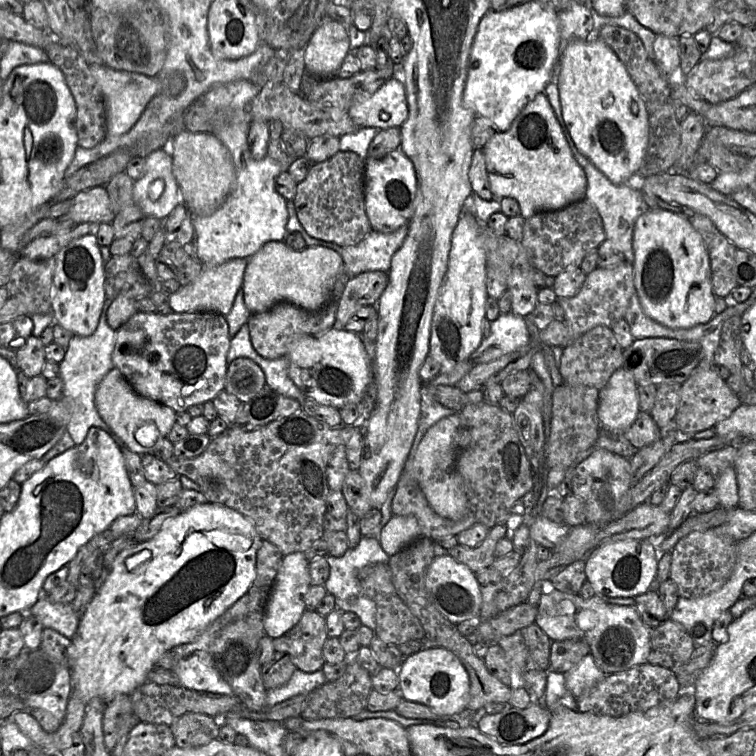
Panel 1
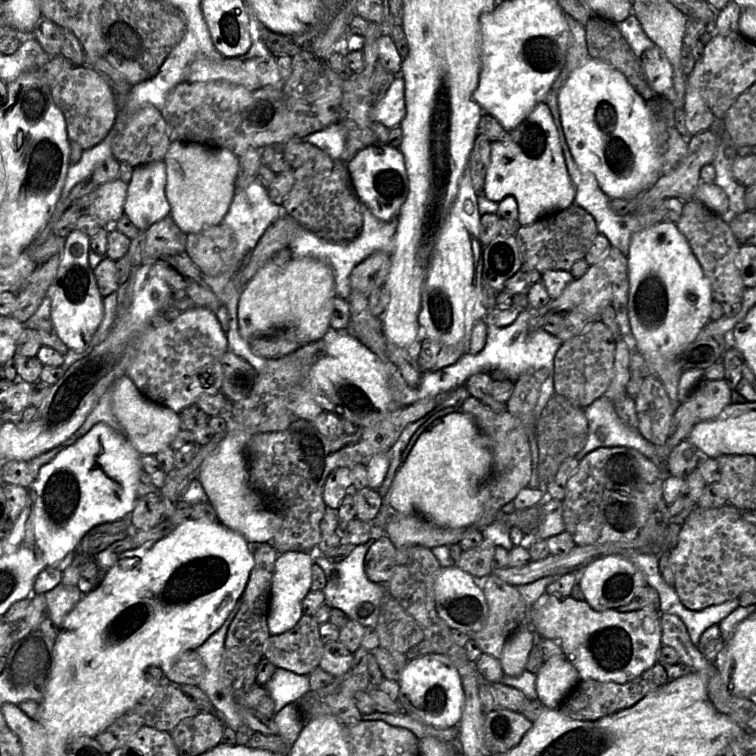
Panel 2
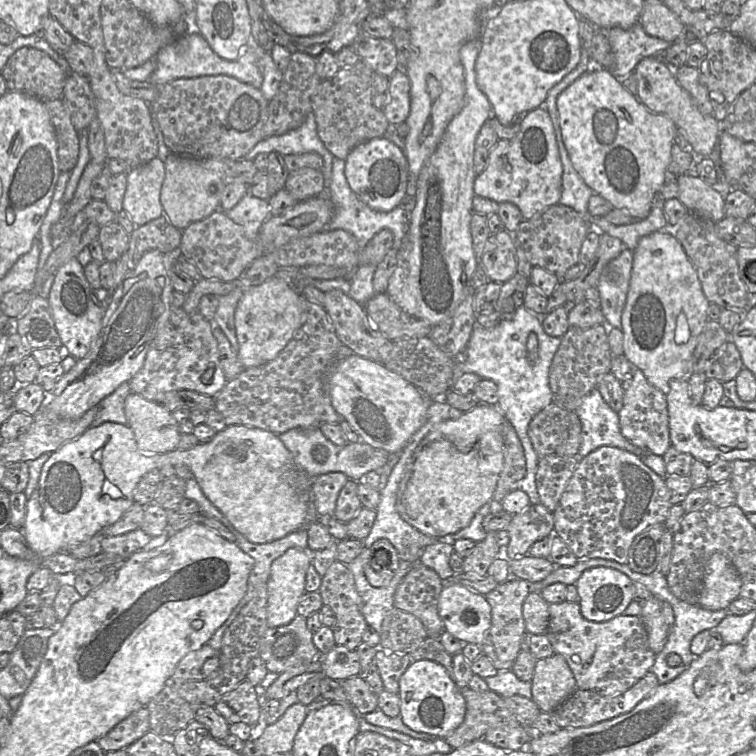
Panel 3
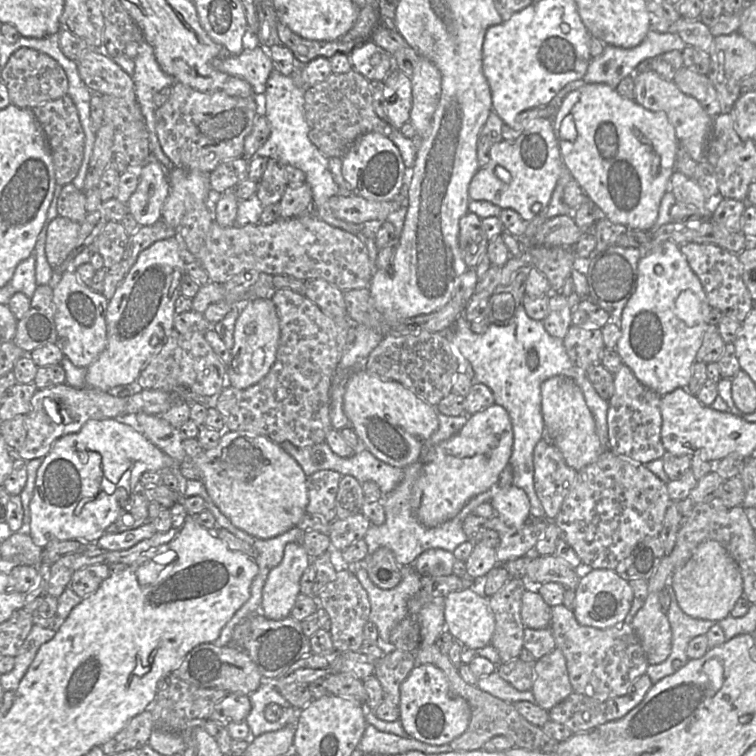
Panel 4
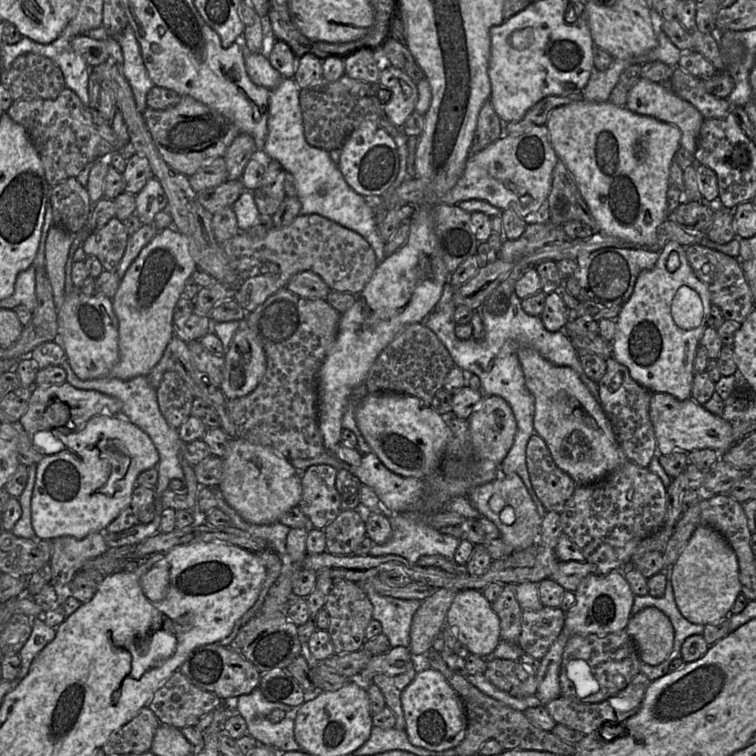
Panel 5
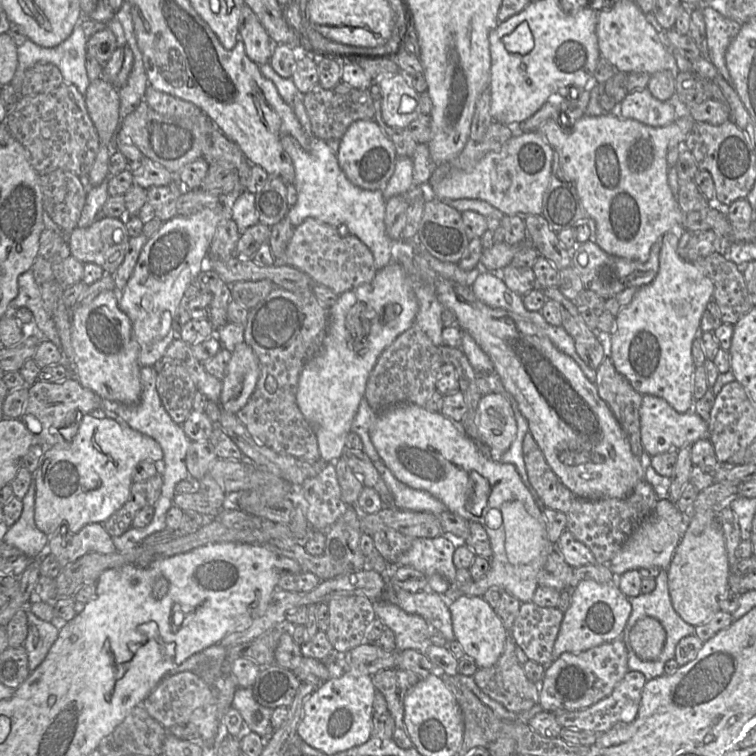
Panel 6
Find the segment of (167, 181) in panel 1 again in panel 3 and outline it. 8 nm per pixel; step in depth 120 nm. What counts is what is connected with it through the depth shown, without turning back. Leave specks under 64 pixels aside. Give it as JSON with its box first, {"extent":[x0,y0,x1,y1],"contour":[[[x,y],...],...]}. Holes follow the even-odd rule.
{"extent":[123,159,165,227],"contour":[[[161,159],[150,162],[127,173],[127,187],[123,211],[127,212],[136,227],[164,216],[161,191],[165,179],[165,166]]]}

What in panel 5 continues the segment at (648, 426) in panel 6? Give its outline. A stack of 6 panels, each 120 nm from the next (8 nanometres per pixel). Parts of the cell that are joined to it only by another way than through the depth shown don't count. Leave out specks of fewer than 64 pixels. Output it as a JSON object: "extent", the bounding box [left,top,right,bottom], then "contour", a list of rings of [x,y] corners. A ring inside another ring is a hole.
{"extent":[649,393,736,455],"contour":[[[653,393],[649,417],[654,428],[657,451],[661,455],[670,454],[675,450],[688,453],[705,448],[722,454],[736,443],[730,423],[721,416],[710,413],[692,398],[680,401],[666,393]]]}

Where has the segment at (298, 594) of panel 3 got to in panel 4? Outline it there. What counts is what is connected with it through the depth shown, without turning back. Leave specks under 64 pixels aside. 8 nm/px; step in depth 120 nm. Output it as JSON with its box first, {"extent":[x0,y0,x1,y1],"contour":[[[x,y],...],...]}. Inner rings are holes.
{"extent":[260,543,313,620],"contour":[[[301,543],[285,546],[282,561],[269,572],[263,587],[260,612],[266,618],[281,620],[290,616],[300,593],[300,579],[313,561]]]}

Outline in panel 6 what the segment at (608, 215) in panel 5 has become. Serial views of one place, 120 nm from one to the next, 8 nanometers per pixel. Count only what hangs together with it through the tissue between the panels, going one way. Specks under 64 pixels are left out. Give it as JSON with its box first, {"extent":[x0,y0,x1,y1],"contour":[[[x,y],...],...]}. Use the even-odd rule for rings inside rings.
{"extent":[536,112,694,263],"contour":[[[606,112],[600,116],[584,114],[573,126],[548,119],[536,131],[558,152],[564,176],[575,185],[582,206],[595,223],[592,240],[610,255],[644,263],[649,259],[651,247],[666,233],[679,230],[682,235],[686,231],[682,228],[683,212],[668,184],[667,155],[673,147],[683,145],[694,123],[687,112],[663,127],[651,127]]]}

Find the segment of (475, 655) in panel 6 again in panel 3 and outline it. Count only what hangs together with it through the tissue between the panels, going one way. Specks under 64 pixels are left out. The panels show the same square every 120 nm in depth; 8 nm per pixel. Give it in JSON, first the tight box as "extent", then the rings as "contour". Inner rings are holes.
{"extent":[438,584,491,645],"contour":[[[459,584],[443,586],[438,614],[445,631],[476,645],[483,642],[491,625],[491,608],[486,596]]]}

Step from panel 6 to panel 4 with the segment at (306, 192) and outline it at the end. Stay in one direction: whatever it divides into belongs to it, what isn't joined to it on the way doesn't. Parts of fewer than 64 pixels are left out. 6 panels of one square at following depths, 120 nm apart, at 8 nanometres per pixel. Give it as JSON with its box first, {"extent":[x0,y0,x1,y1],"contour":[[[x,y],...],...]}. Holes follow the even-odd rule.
{"extent":[255,69,360,233],"contour":[[[277,69],[271,72],[264,93],[264,115],[267,117],[271,133],[255,157],[277,158],[286,165],[292,165],[305,173],[305,182],[312,190],[312,204],[309,213],[326,223],[351,232],[360,233],[360,225],[336,218],[328,208],[327,201],[339,194],[340,188],[329,168],[329,158],[322,154],[309,138],[309,127],[305,118],[304,90],[297,87],[290,76],[283,75]]]}

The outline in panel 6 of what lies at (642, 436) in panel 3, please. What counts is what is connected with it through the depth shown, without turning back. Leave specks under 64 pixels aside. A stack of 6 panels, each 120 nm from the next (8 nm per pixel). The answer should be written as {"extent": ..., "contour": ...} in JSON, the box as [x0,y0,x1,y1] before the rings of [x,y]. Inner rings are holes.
{"extent":[596,357,646,461],"contour":[[[605,357],[596,370],[596,383],[598,395],[604,400],[615,418],[619,422],[630,443],[632,453],[642,461],[646,458],[646,453],[641,443],[639,410],[643,395],[633,389],[629,381],[615,369],[611,359]]]}

